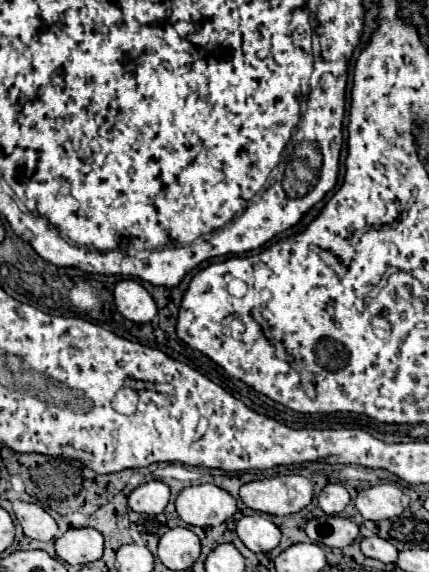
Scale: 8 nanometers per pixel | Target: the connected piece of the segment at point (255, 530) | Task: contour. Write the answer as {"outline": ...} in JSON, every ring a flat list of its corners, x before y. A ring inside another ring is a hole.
{"outline":[[258,513,240,517,236,523,236,533,252,553,266,553,280,543,280,529]]}

